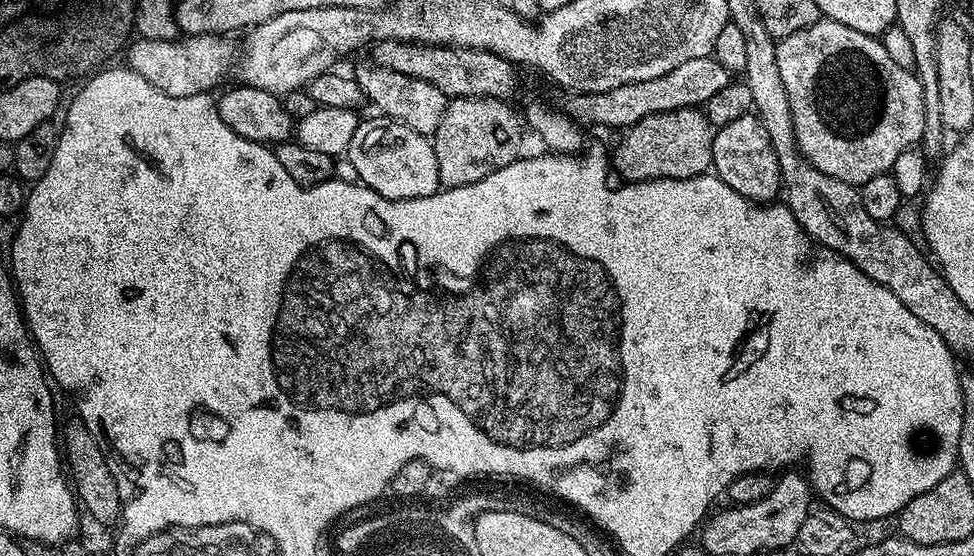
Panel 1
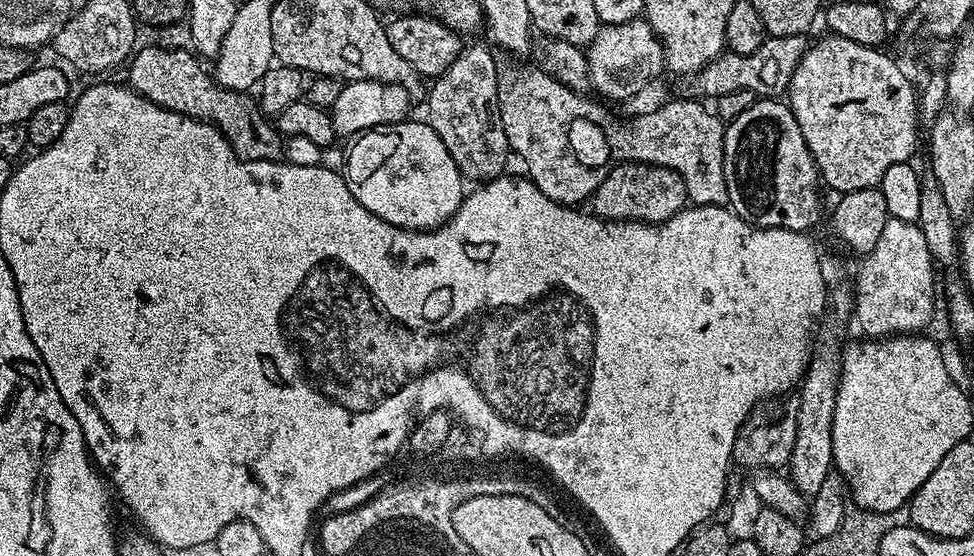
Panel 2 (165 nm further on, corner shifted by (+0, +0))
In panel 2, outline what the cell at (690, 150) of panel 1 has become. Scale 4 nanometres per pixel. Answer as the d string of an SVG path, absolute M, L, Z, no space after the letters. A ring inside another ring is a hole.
M630 160L610 170L602 186L590 197L591 211L605 220L642 220L646 224L663 224L676 216L689 203L686 182L673 168L642 164Z

